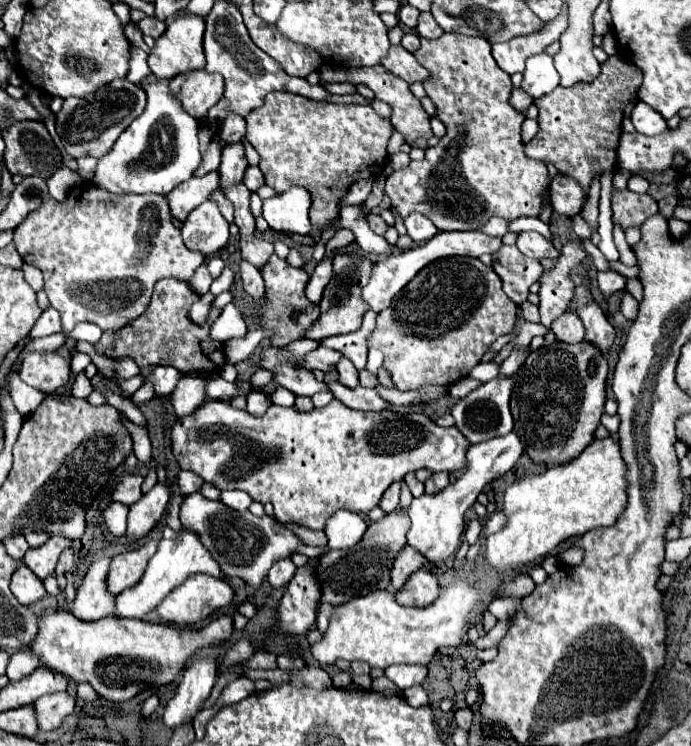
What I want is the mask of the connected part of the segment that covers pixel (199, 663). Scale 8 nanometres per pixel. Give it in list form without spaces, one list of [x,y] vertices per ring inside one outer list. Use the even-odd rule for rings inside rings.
[[[196,659],[182,673],[180,685],[174,697],[168,701],[162,721],[168,729],[192,723],[196,713],[202,709],[204,701],[216,683],[216,663],[212,659]]]

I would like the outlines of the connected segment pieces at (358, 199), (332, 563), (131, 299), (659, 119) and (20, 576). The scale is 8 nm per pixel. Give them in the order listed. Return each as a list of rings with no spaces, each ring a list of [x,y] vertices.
[[[372,178],[355,181],[349,187],[346,197],[340,203],[340,207],[363,203],[372,190],[373,182]]]
[[[394,509],[392,513],[388,513],[384,519],[374,521],[364,537],[350,549],[338,549],[338,551],[326,551],[320,557],[316,575],[318,581],[322,585],[322,603],[330,603],[330,605],[340,605],[346,603],[354,597],[366,595],[370,591],[378,591],[378,589],[388,589],[390,585],[390,567],[394,563],[394,557],[398,555],[398,551],[406,545],[406,533],[410,527],[410,519],[406,515],[406,511],[402,509]]]
[[[76,185],[66,201],[48,199],[34,209],[18,229],[14,229],[14,249],[24,263],[38,267],[44,273],[44,291],[50,305],[62,317],[60,333],[70,333],[76,323],[96,323],[100,329],[120,329],[150,303],[152,287],[158,279],[174,277],[188,281],[194,271],[208,259],[202,253],[190,251],[182,243],[180,229],[172,225],[168,199],[162,195],[110,195],[94,185]]]
[[[638,101],[634,105],[630,117],[632,117],[632,123],[634,123],[636,131],[644,133],[644,135],[660,135],[660,133],[664,133],[668,129],[666,119],[660,113],[656,113],[652,107],[642,103],[642,101]]]
[[[20,563],[18,569],[14,571],[10,591],[14,593],[14,597],[22,605],[32,605],[34,601],[38,601],[38,599],[42,599],[46,595],[46,589],[44,589],[42,581],[34,579],[34,573],[24,563]]]

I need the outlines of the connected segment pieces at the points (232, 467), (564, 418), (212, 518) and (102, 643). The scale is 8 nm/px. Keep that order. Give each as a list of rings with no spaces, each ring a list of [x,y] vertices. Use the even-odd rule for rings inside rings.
[[[332,399],[326,407],[312,409],[308,413],[272,403],[264,417],[252,417],[248,411],[234,409],[228,401],[206,401],[190,415],[172,423],[170,443],[180,469],[200,475],[206,483],[218,487],[220,491],[242,489],[254,501],[272,503],[278,521],[300,523],[308,529],[322,529],[328,517],[338,509],[368,513],[378,505],[390,483],[400,481],[410,471],[428,469],[432,473],[450,473],[464,469],[466,449],[470,447],[466,437],[456,427],[442,429],[426,415],[400,415],[394,411],[364,413],[342,405],[338,399]]]
[[[556,341],[528,355],[526,363],[514,375],[510,409],[514,431],[526,445],[526,455],[536,465],[568,463],[594,441],[594,431],[604,413],[606,373],[606,357],[586,341],[576,345]]]
[[[190,493],[188,497],[184,497],[182,505],[180,505],[180,521],[182,521],[182,527],[190,527],[190,531],[198,531],[198,537],[202,539],[202,545],[210,551],[210,555],[218,561],[218,565],[222,567],[222,571],[226,573],[226,577],[240,577],[244,579],[248,585],[252,587],[260,587],[262,579],[266,577],[268,569],[278,561],[278,559],[284,559],[284,557],[290,557],[292,551],[302,545],[298,541],[298,537],[288,531],[286,527],[282,527],[274,517],[268,517],[264,515],[262,519],[260,517],[254,517],[250,511],[234,511],[234,509],[228,509],[222,501],[210,501],[206,499],[204,495],[200,493]]]
[[[46,609],[46,613],[38,617],[38,627],[40,631],[32,643],[32,651],[40,663],[68,675],[76,683],[90,683],[100,697],[112,703],[124,703],[148,687],[172,683],[198,649],[230,641],[234,633],[232,617],[228,615],[210,621],[204,629],[190,631],[142,619],[104,617],[84,623],[74,619],[72,613],[54,609]]]

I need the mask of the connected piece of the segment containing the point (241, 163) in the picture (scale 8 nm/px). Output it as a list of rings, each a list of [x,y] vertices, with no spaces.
[[[232,143],[226,145],[222,151],[222,163],[220,163],[220,187],[232,187],[234,183],[240,183],[244,177],[248,163],[246,163],[246,155],[244,155],[244,147],[242,143]]]

